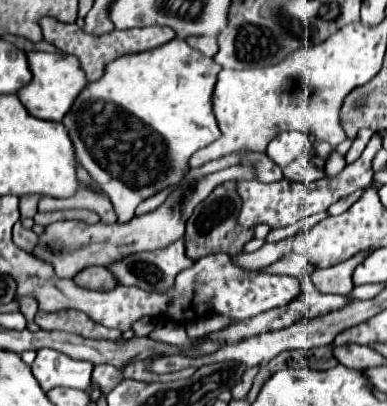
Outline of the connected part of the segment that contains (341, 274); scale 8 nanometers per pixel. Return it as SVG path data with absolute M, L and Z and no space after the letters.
M360 251L354 257L350 257L348 261L342 261L334 267L326 267L326 269L316 269L312 273L312 281L316 285L318 291L322 293L340 293L340 295L348 295L354 285L352 285L352 271L354 267L366 259L370 251Z

